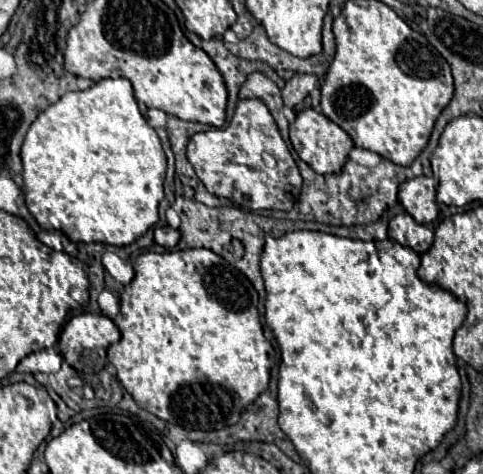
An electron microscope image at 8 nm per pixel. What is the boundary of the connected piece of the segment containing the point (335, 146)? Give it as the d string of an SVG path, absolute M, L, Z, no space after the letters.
M303 109L301 113L297 113L297 119L289 125L289 139L297 155L315 173L321 173L321 175L339 173L339 169L343 169L349 157L349 151L353 149L351 137L339 125L335 125L331 119L327 119L323 113L317 113L315 109Z

